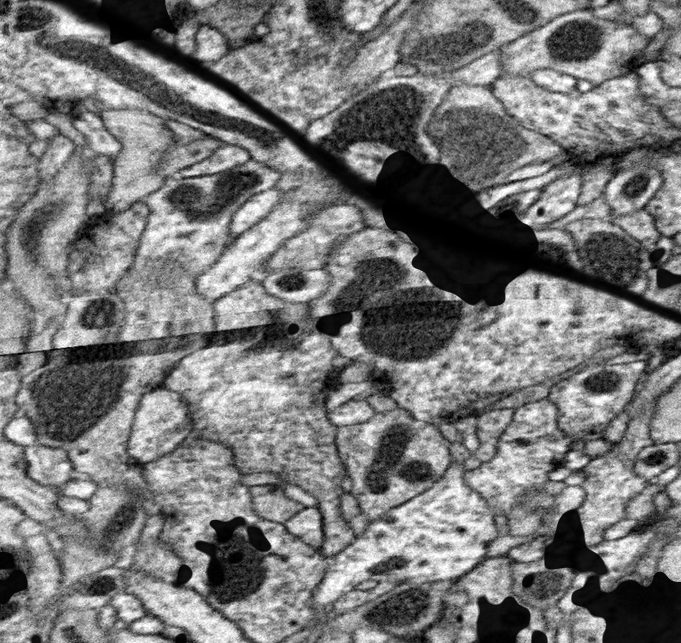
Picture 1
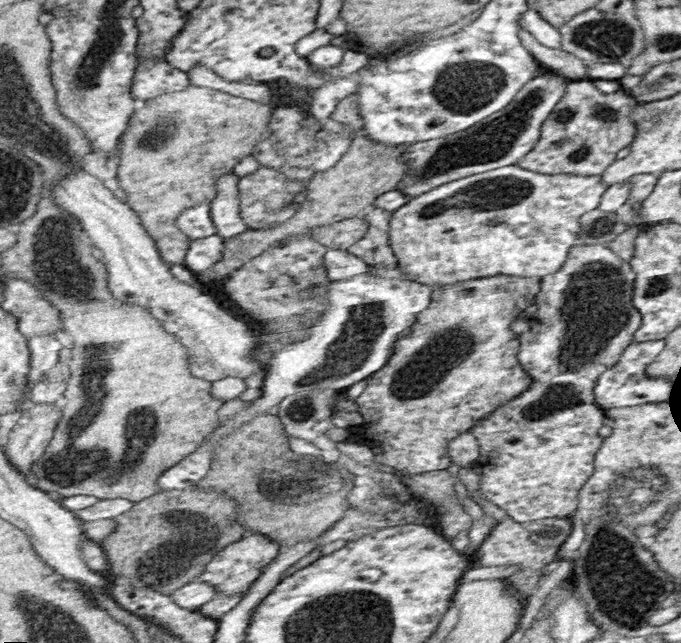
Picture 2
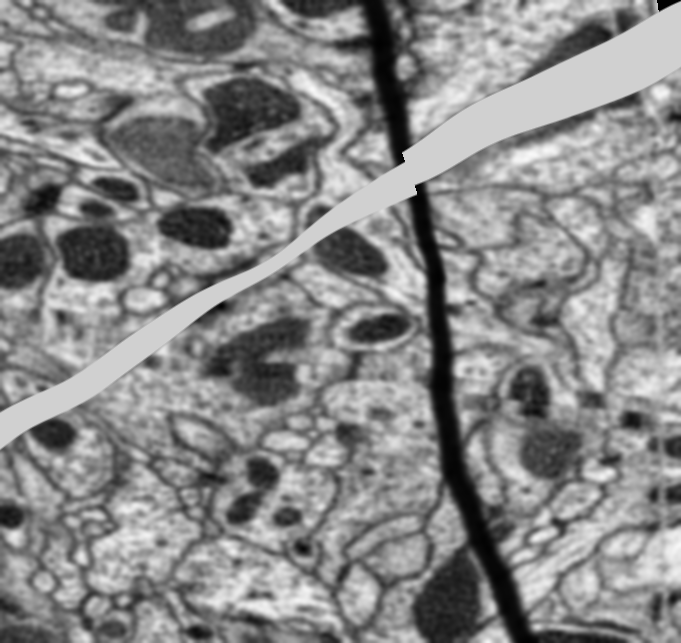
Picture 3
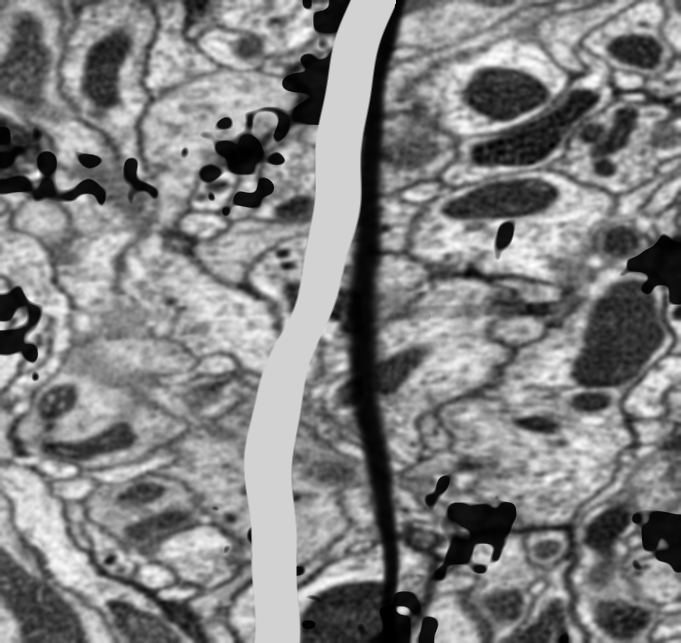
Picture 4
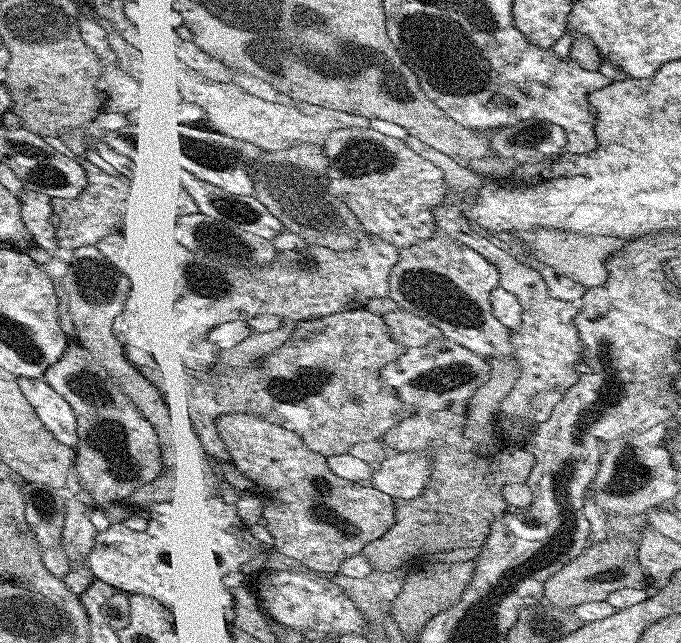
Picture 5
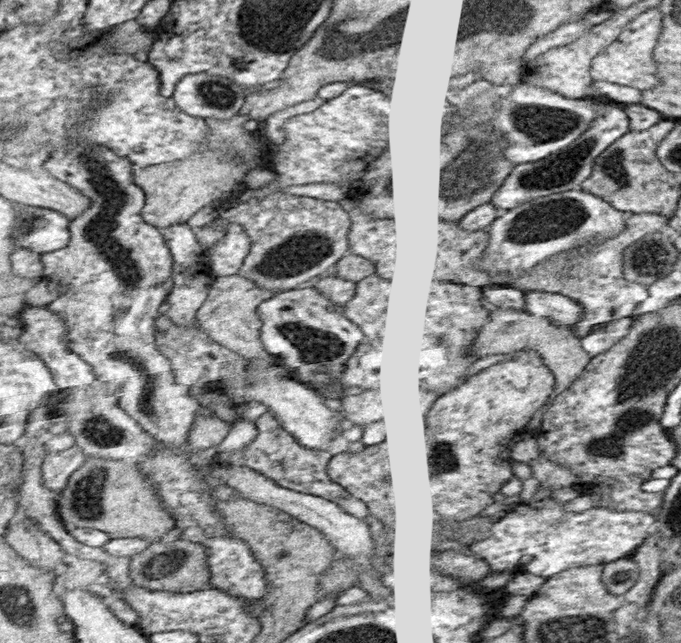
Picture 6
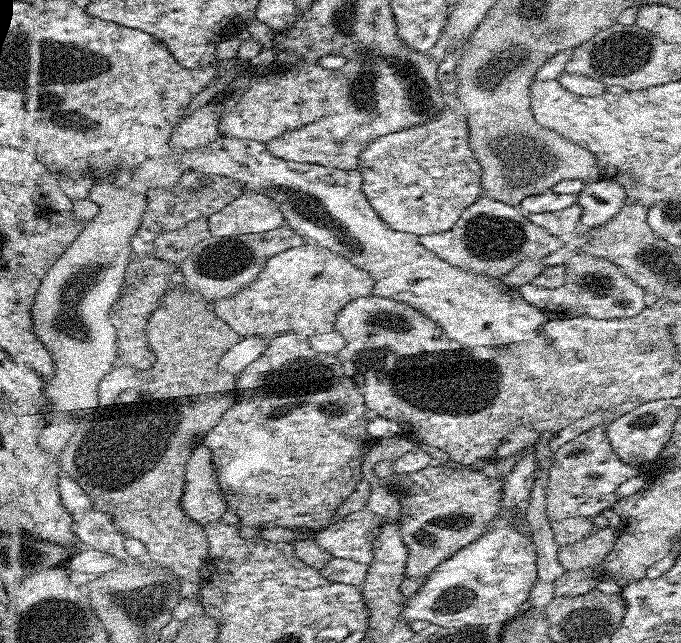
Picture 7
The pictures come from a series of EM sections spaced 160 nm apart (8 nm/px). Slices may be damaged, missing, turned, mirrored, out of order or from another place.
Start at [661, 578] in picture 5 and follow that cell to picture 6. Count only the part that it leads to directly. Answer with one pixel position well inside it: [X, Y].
[59, 466]

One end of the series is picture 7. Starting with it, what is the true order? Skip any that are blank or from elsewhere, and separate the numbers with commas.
7, 1, 3, 5, 6, 4, 2

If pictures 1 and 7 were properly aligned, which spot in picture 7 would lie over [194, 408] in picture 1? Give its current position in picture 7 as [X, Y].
[239, 461]

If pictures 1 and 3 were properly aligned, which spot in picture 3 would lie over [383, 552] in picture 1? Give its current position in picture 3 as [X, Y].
[279, 596]

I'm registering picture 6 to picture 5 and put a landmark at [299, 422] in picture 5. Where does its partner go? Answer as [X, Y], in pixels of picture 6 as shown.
[459, 385]

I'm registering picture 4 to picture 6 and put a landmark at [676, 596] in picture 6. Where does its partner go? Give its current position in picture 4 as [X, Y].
[597, 579]

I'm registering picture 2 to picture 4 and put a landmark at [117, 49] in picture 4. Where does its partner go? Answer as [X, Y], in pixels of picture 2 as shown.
[94, 77]

